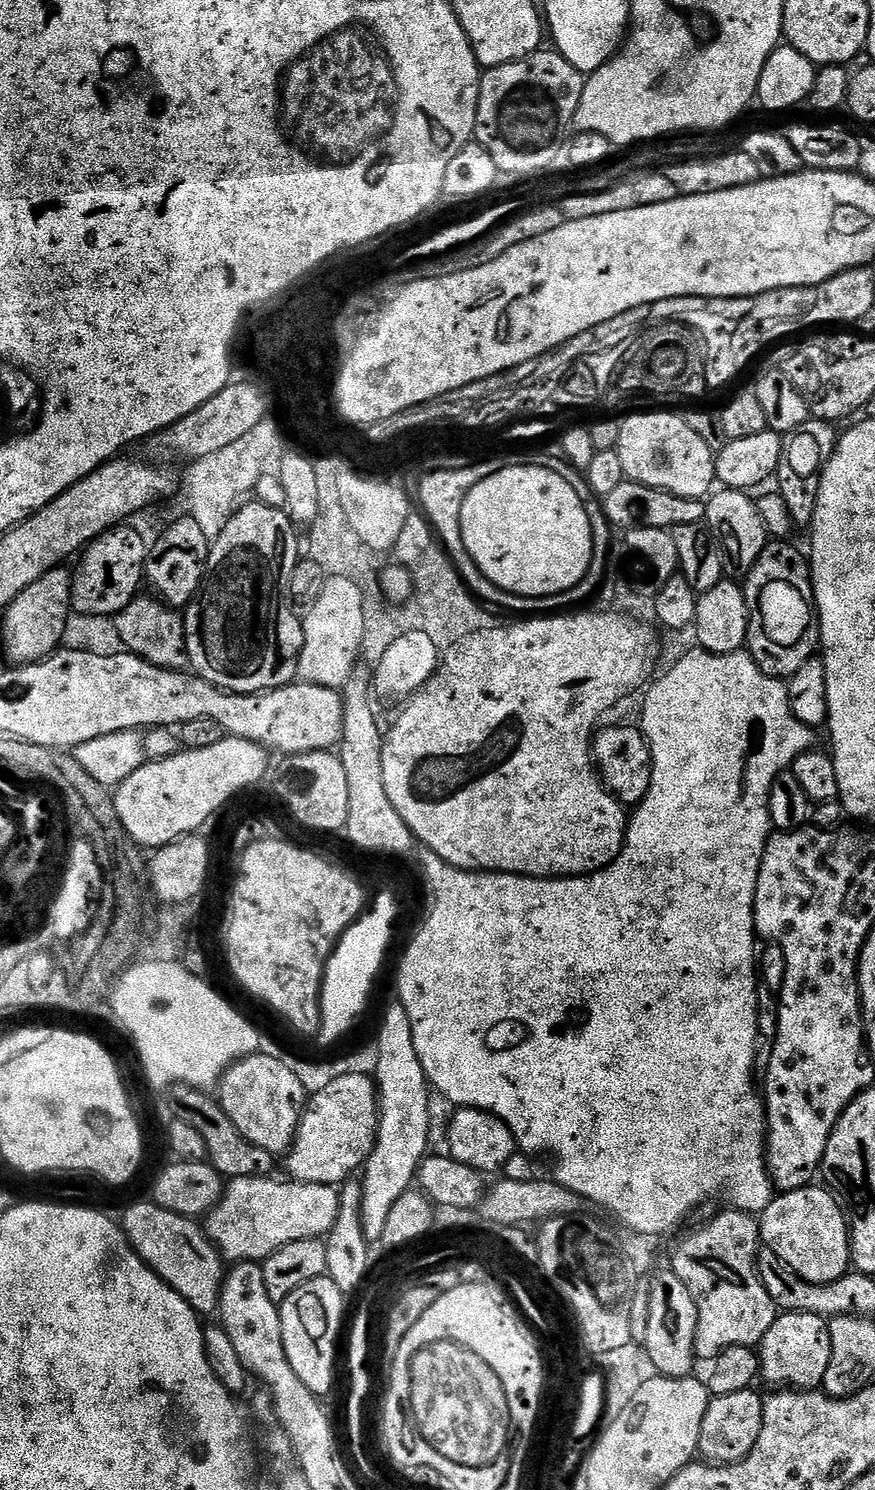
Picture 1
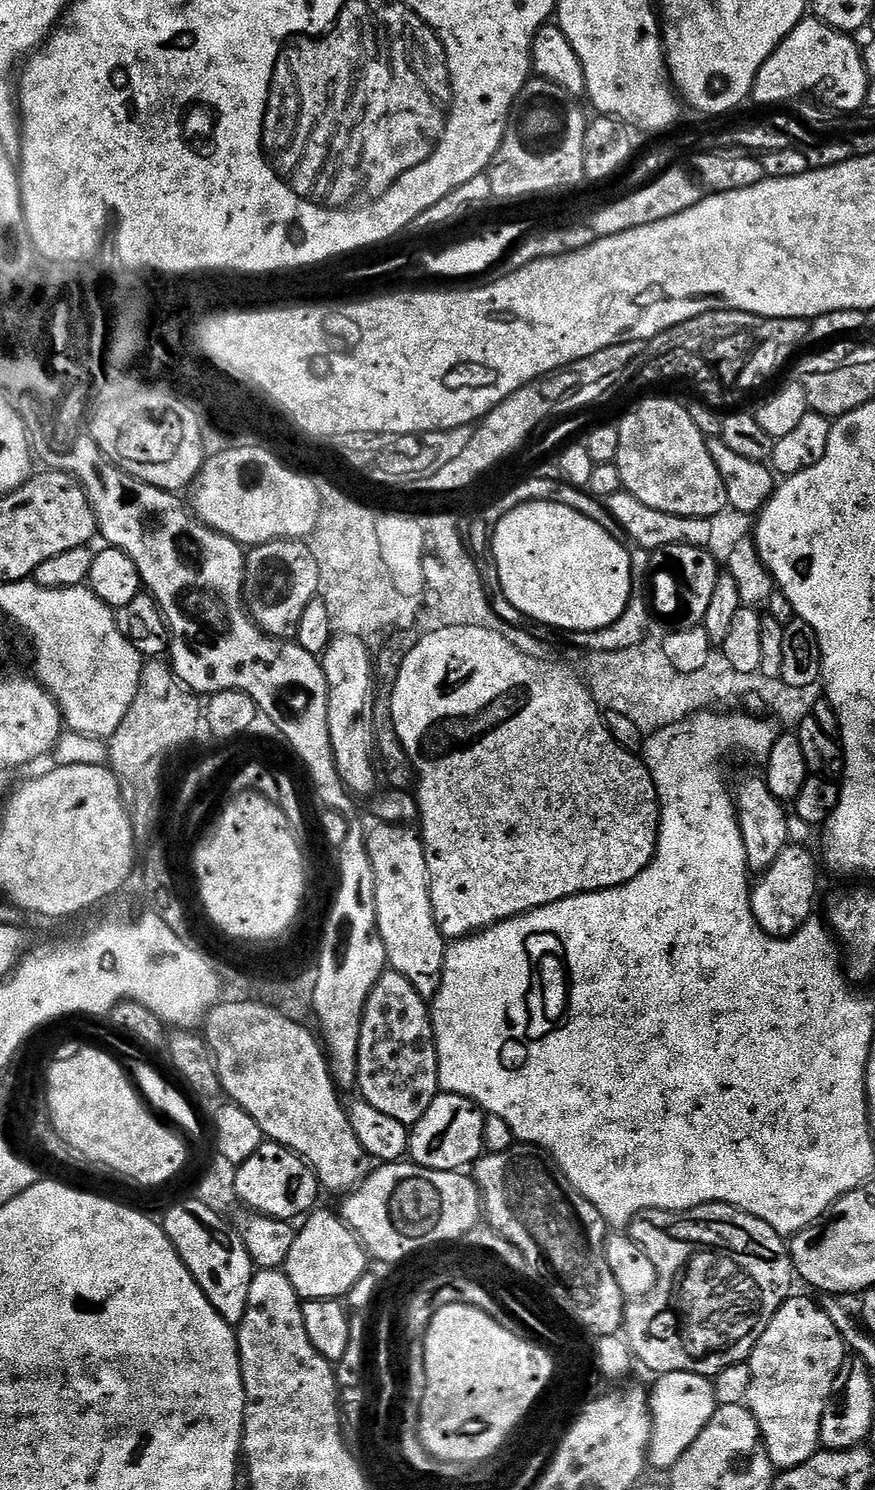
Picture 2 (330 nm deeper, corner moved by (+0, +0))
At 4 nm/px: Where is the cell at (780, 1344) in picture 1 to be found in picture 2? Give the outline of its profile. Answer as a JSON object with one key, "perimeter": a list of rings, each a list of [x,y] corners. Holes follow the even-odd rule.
{"perimeter":[[[793,1294],[777,1310],[766,1326],[762,1338],[752,1348],[746,1363],[750,1366],[750,1394],[746,1406],[754,1414],[768,1451],[773,1469],[783,1470],[802,1466],[821,1447],[822,1414],[829,1406],[834,1382],[846,1359],[846,1349],[838,1326],[826,1318],[823,1307],[804,1296]]]}

